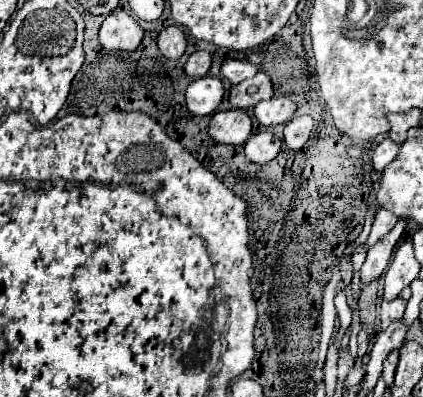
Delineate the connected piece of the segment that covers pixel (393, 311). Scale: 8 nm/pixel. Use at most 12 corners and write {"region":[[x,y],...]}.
{"region":[[381,301],[381,329],[401,319],[407,301]]}

